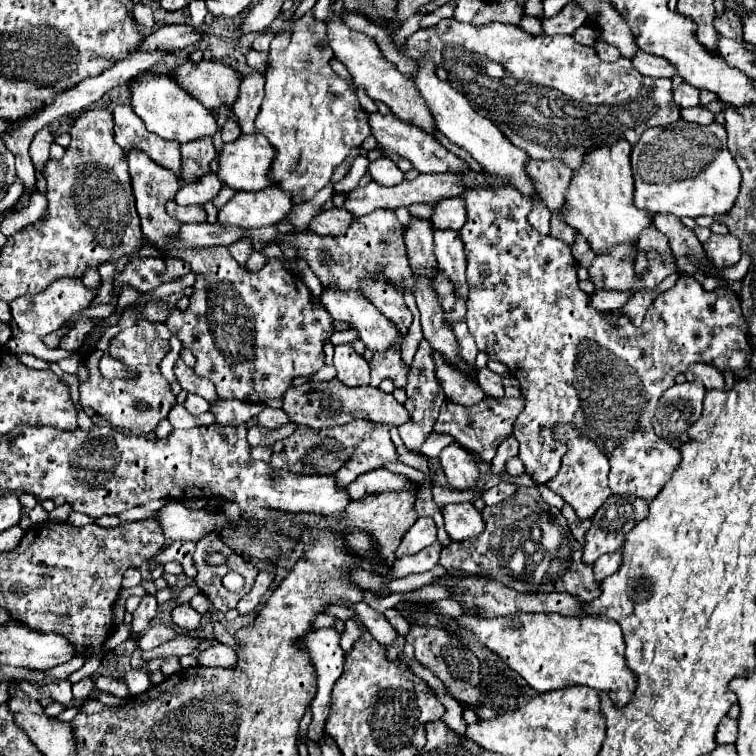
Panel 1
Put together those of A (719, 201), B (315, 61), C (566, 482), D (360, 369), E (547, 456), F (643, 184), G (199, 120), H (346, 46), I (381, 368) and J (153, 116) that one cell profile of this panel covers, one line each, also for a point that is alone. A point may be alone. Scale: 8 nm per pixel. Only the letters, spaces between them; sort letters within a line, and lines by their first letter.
A F
B
C
D
E
G J
H
I

